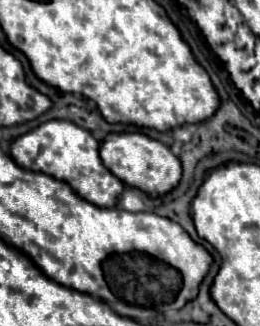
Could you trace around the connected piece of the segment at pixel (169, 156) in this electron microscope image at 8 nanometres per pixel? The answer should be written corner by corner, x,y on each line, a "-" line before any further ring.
111,133
101,143
101,159
105,167
119,177
125,185
141,189
149,197
163,197
171,189
175,189
181,181
183,169
177,155
171,153
171,149
147,135
141,133

